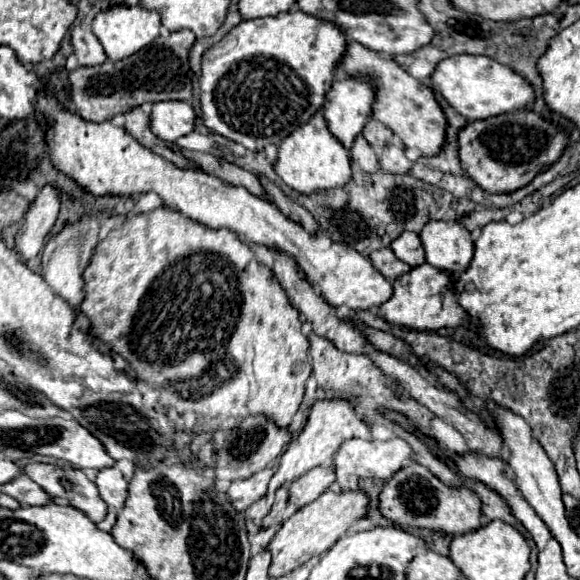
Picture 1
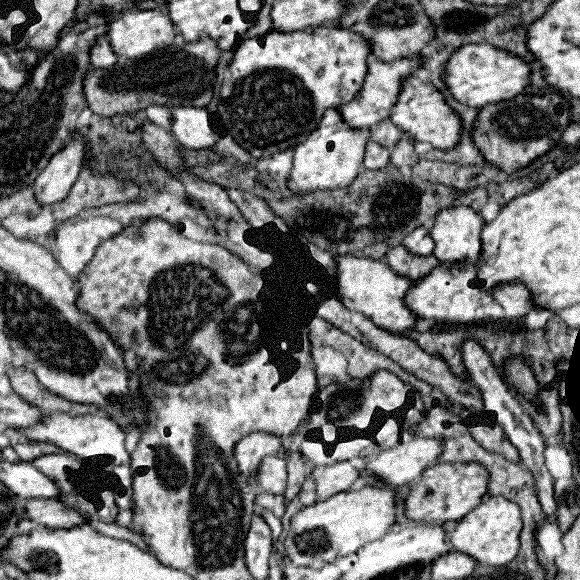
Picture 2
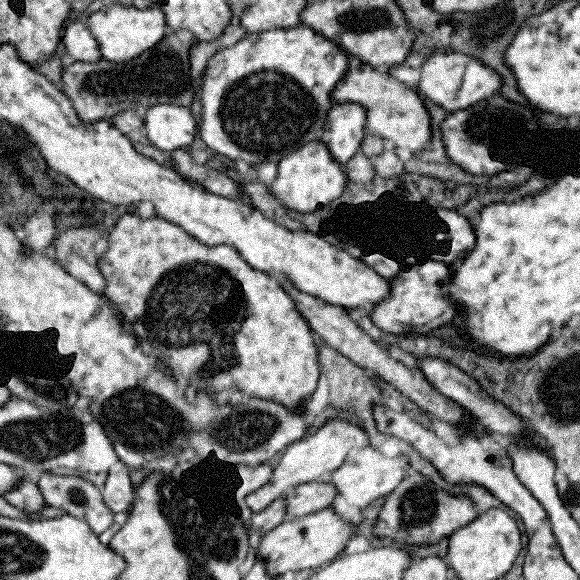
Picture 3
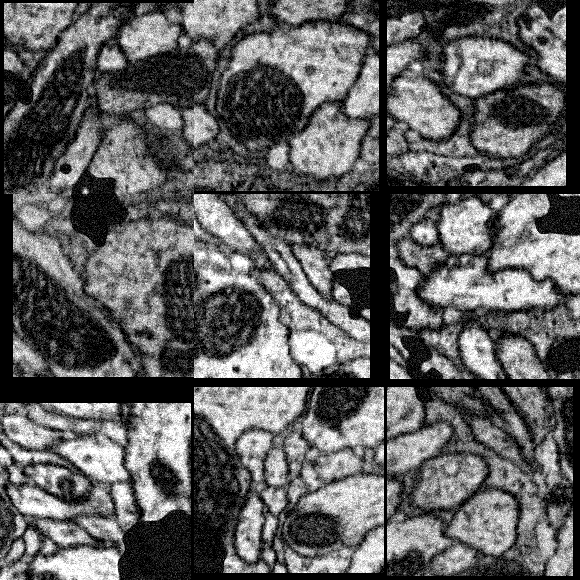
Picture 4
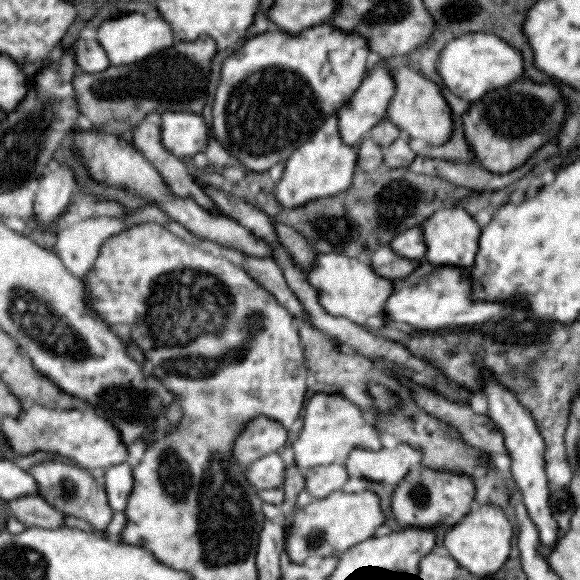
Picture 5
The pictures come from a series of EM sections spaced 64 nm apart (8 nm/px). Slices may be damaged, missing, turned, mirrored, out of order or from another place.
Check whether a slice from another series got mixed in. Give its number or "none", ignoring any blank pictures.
none

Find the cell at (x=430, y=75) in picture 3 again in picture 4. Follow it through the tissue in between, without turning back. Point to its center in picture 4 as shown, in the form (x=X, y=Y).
(x=477, y=66)

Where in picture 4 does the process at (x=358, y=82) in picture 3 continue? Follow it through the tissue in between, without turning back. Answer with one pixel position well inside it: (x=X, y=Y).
(x=415, y=101)

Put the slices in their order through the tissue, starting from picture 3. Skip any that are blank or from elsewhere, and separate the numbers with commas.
3, 1, 5, 2, 4

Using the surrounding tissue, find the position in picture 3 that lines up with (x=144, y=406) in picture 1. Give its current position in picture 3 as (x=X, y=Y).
(x=155, y=391)

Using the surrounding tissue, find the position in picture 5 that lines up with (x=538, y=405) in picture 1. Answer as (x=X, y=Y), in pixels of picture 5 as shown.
(x=544, y=396)

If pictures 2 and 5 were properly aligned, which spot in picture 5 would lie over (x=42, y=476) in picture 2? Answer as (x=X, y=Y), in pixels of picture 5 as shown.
(x=34, y=477)

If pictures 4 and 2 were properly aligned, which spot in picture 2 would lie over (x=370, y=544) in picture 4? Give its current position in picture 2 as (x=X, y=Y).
(x=373, y=552)

